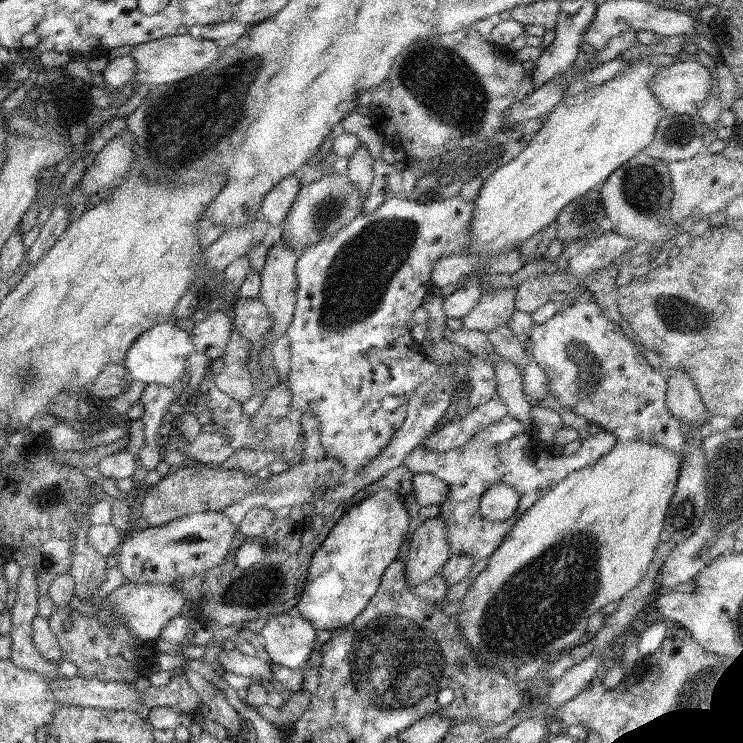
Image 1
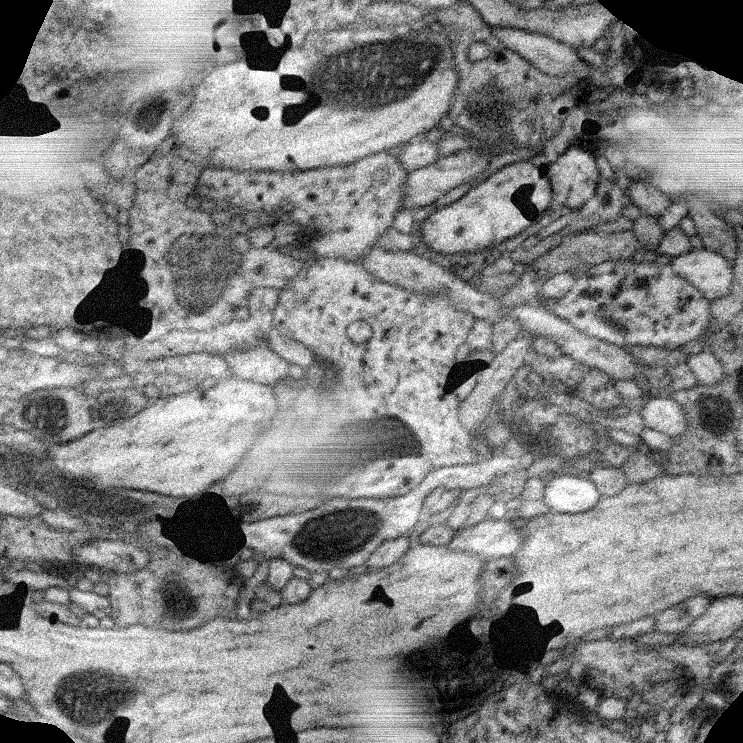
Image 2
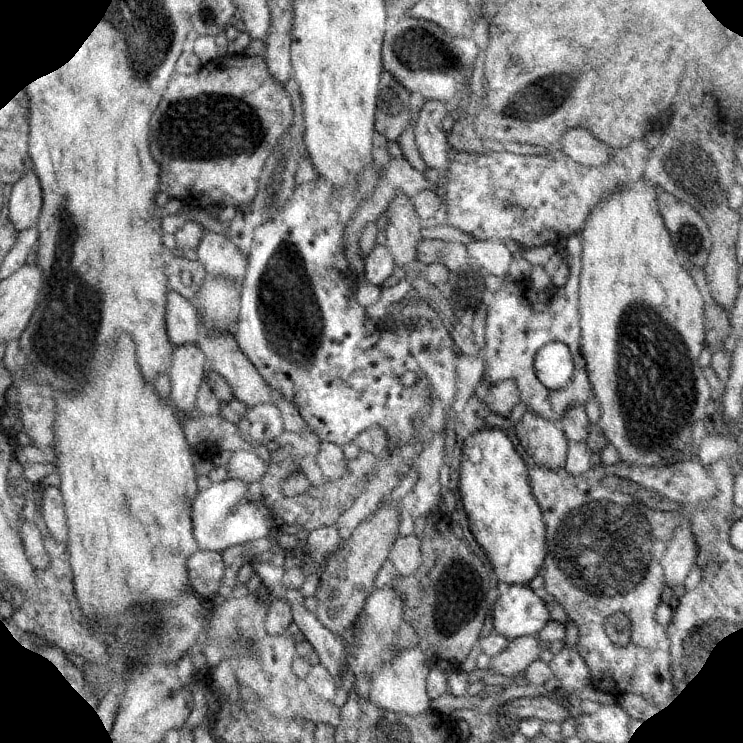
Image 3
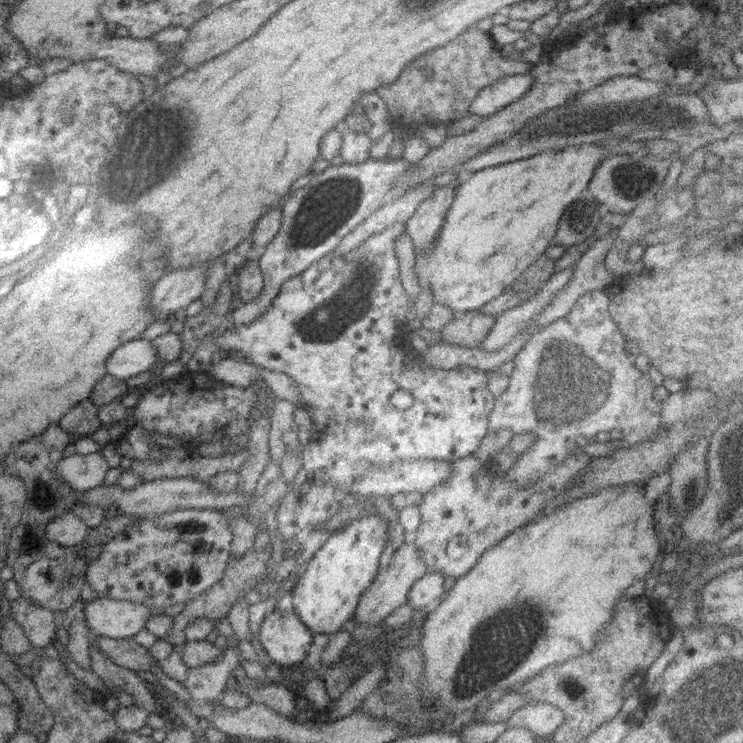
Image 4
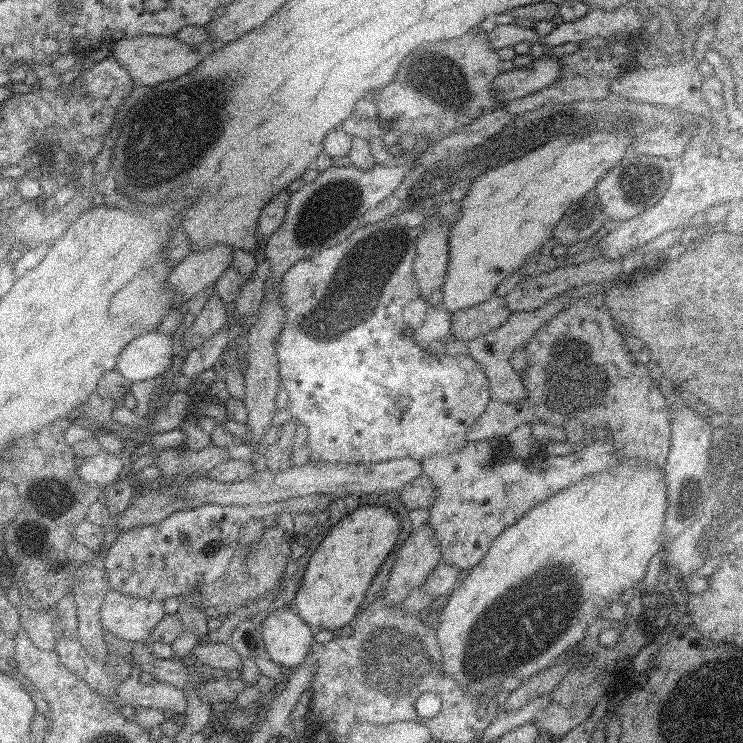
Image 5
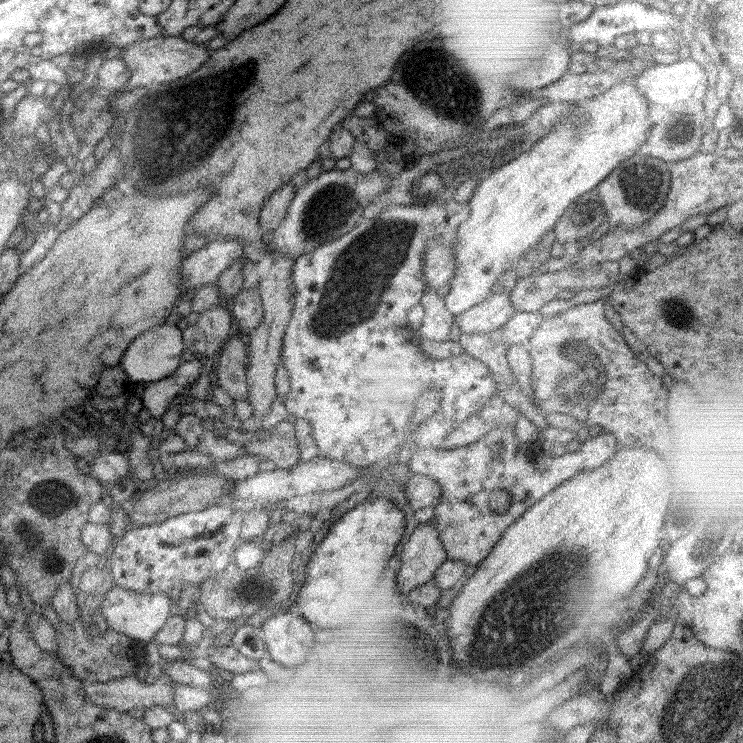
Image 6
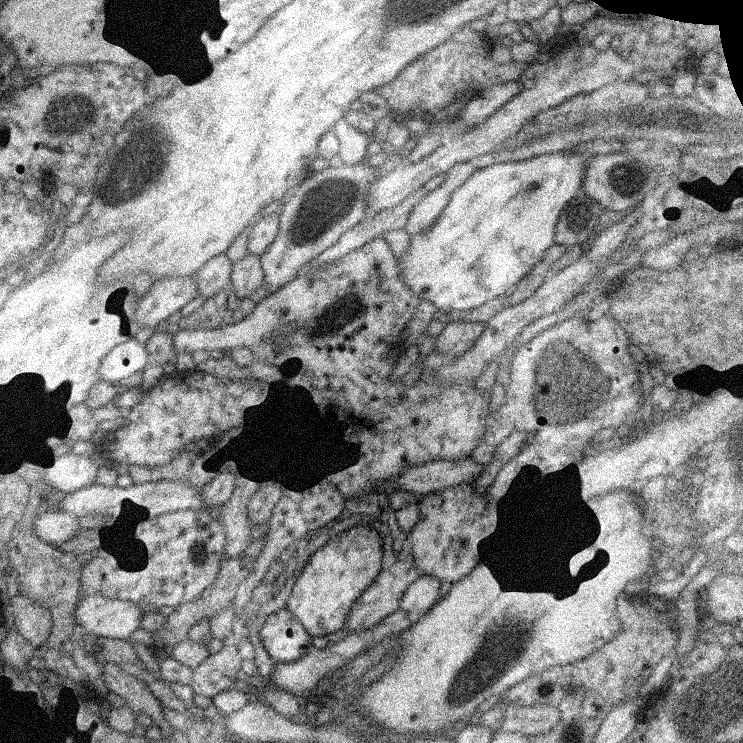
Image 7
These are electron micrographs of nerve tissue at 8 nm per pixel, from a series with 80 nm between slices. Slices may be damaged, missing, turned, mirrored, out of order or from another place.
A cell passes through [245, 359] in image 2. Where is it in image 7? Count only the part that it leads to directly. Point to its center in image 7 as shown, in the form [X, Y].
[456, 338]

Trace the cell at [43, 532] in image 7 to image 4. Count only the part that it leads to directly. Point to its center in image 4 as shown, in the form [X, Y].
[69, 530]

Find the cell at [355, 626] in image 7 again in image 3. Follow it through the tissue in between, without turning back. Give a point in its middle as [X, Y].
[544, 440]

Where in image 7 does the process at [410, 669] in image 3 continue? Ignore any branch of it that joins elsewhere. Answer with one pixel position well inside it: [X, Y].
[101, 617]

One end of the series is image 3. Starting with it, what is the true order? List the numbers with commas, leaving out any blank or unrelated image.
3, 1, 6, 5, 2, 4, 7

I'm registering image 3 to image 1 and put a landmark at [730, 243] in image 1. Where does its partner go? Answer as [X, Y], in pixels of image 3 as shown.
[513, 18]

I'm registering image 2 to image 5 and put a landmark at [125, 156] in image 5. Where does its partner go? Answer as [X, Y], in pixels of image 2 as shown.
[487, 678]

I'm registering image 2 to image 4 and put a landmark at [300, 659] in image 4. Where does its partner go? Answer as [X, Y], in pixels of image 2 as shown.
[570, 152]

